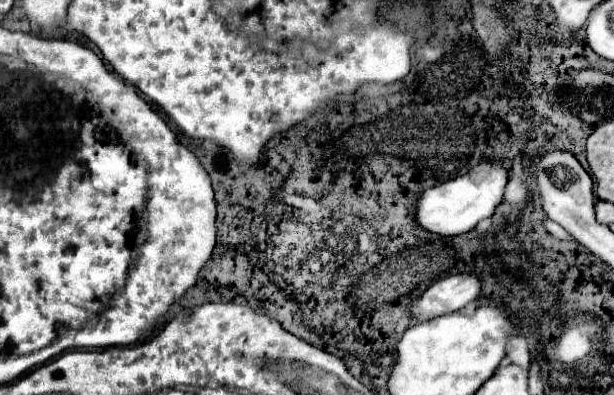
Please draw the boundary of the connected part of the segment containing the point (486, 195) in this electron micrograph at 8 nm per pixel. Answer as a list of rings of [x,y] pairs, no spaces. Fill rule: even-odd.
[[[483,162],[471,168],[467,174],[441,182],[423,190],[415,200],[415,224],[437,236],[459,236],[475,228],[483,218],[489,218],[501,204],[507,184],[507,168],[499,162]]]

